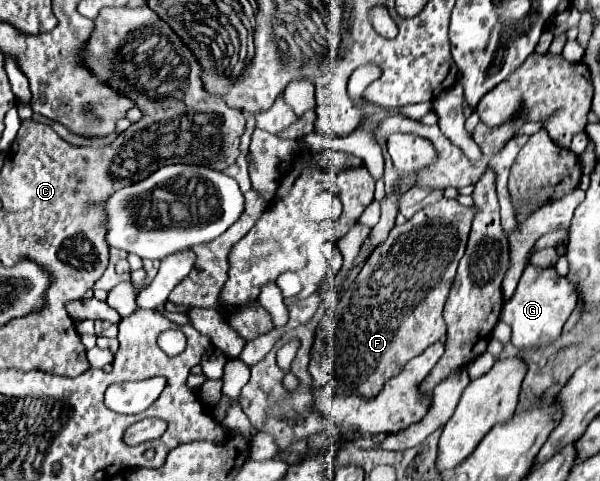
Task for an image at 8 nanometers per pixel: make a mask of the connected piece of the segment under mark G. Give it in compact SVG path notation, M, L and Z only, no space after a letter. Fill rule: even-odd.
M529 264L523 270L523 276L519 280L519 286L513 294L513 298L503 306L501 320L511 326L513 336L511 344L519 350L531 350L549 346L553 340L559 338L563 324L571 316L577 304L577 294L573 286L555 272L555 268L537 268Z

